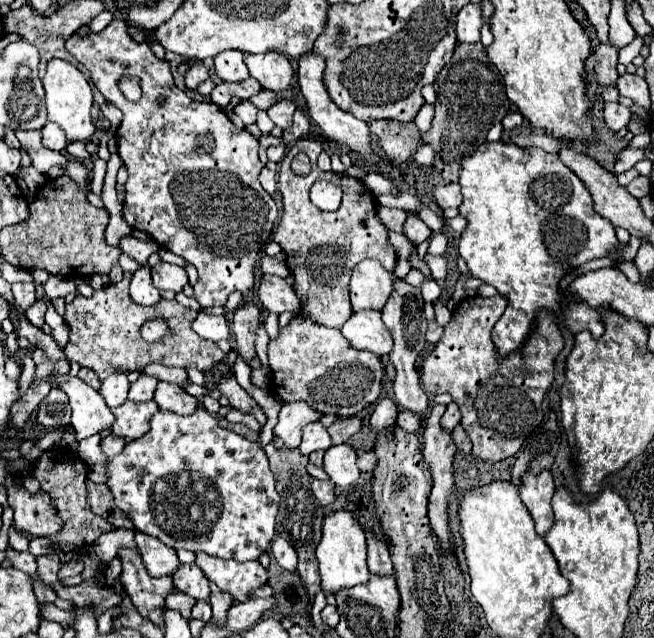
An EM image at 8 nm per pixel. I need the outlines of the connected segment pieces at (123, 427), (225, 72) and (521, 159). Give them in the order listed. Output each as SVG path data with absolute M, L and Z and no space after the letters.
M125 401L117 409L113 409L115 415L115 423L111 427L113 435L123 437L125 443L139 439L149 431L149 419L157 409L159 407L155 401L147 401L147 403Z
M235 49L223 51L213 59L213 63L215 63L217 75L227 83L241 83L249 77L249 69L245 65L245 53L241 51L235 51Z
M495 141L495 143L481 143L477 151L461 161L461 173L459 173L459 185L463 203L459 207L459 213L469 221L467 229L463 231L459 239L459 255L467 261L469 271L473 277L483 279L485 283L493 285L501 295L509 297L509 307L505 309L503 317L497 321L493 329L493 343L501 355L509 355L517 351L523 341L529 337L535 313L539 307L547 307L555 311L557 317L563 319L567 329L575 335L583 329L589 329L593 337L599 337L605 329L601 323L601 317L595 309L587 307L585 303L579 303L573 295L565 299L557 283L565 275L567 269L577 269L581 263L587 263L597 257L611 257L613 261L619 261L619 255L623 249L617 249L617 237L615 227L611 223L597 215L593 211L591 195L581 183L579 177L573 175L569 167L565 167L557 153L545 153L543 149L529 147L521 149L513 143Z

